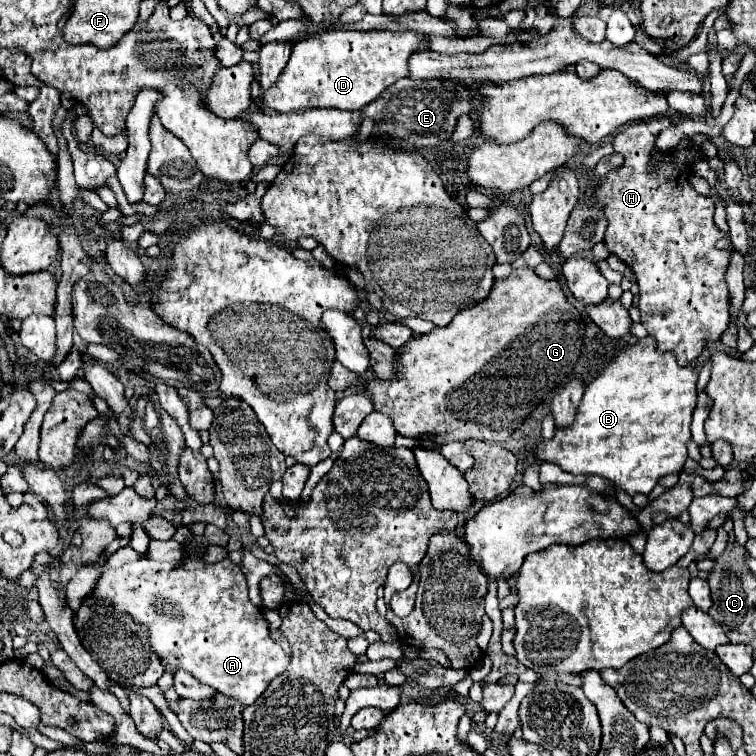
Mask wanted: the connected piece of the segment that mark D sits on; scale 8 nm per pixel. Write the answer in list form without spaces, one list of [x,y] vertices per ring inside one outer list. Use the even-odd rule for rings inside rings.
[[[328,30],[318,36],[298,40],[292,46],[292,56],[278,76],[276,84],[262,92],[262,104],[274,112],[304,112],[310,108],[338,108],[360,110],[382,90],[392,86],[398,78],[408,76],[408,56],[414,50],[426,50],[428,38],[416,32],[354,32],[354,30]]]

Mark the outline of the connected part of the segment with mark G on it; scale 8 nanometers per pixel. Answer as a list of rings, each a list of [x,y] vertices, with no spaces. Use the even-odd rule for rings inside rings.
[[[516,268],[512,270],[512,274],[504,280],[496,280],[488,298],[484,298],[482,302],[460,310],[452,322],[444,328],[434,328],[430,334],[422,334],[420,338],[412,338],[408,340],[408,344],[404,344],[402,348],[396,350],[396,378],[394,380],[366,380],[358,384],[358,390],[368,390],[372,396],[372,406],[376,412],[388,414],[394,424],[396,424],[396,432],[408,438],[416,438],[416,440],[432,440],[436,444],[448,444],[454,440],[468,440],[468,438],[476,438],[476,440],[484,440],[484,442],[498,442],[498,444],[506,444],[512,434],[522,426],[522,442],[536,442],[536,438],[540,436],[540,424],[542,424],[542,416],[546,406],[552,402],[552,396],[556,396],[556,392],[570,380],[574,364],[580,356],[584,344],[584,322],[580,318],[580,314],[570,306],[570,302],[566,300],[562,288],[558,286],[556,280],[542,280],[540,276],[534,274],[532,268]]]

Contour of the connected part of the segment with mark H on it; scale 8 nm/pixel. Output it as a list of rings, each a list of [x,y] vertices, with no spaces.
[[[648,120],[632,124],[614,136],[614,148],[616,152],[624,154],[626,162],[622,168],[610,172],[602,180],[596,190],[596,200],[602,204],[604,214],[608,216],[608,232],[604,238],[608,250],[616,254],[624,264],[628,264],[636,274],[636,282],[640,286],[638,310],[642,326],[650,336],[656,338],[660,352],[672,352],[676,362],[686,366],[702,354],[706,344],[720,340],[722,332],[730,324],[728,288],[724,282],[730,252],[716,248],[722,232],[712,220],[714,204],[708,196],[698,194],[690,186],[690,168],[682,164],[674,154],[666,154],[664,162],[660,162],[658,170],[654,170],[652,156],[658,134],[660,132],[652,132],[652,120]]]

